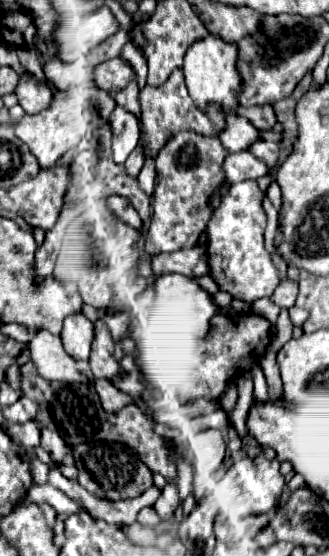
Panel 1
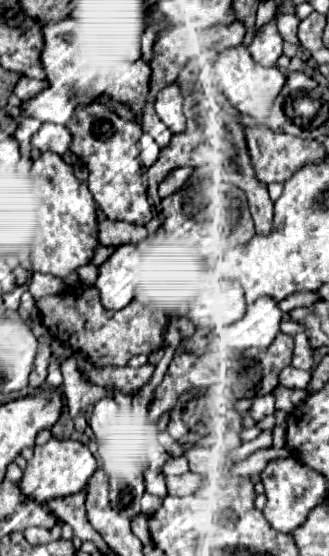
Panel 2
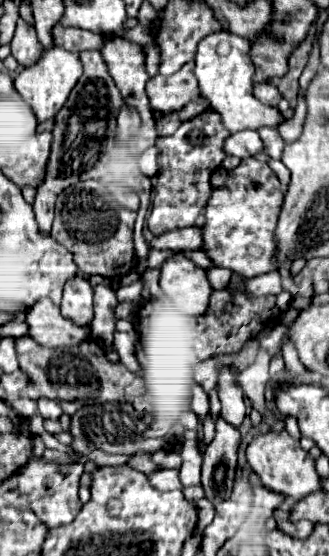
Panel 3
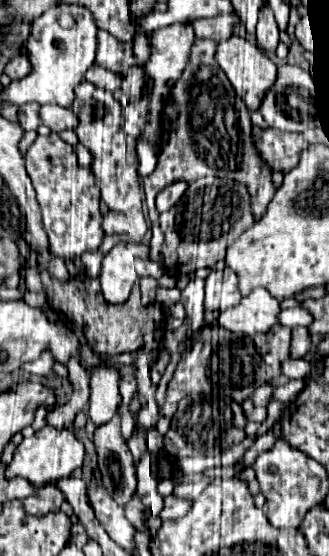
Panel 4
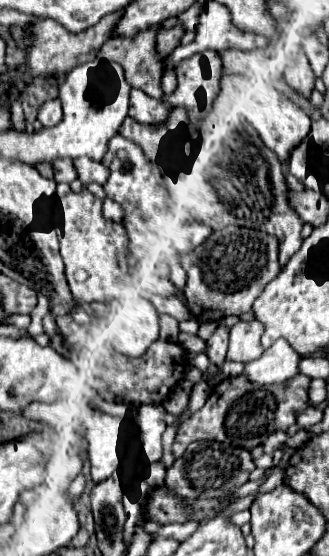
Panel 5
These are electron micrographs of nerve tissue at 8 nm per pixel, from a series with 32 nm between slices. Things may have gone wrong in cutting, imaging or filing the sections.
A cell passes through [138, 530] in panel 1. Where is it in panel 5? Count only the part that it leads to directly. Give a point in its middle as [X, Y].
[162, 548]

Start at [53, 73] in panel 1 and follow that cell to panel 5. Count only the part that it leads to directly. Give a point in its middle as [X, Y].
[245, 64]

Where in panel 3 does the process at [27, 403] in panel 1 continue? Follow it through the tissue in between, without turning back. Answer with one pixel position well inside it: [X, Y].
[11, 382]

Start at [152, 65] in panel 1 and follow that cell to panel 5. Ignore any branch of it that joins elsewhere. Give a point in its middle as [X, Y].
[136, 55]

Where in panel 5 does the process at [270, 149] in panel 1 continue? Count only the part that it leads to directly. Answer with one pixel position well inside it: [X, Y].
[63, 170]

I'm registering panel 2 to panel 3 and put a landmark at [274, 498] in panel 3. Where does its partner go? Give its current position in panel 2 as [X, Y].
[64, 505]

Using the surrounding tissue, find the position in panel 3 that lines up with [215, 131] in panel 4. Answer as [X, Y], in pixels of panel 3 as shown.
[84, 138]

